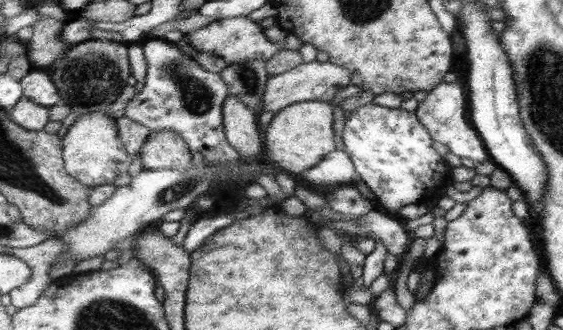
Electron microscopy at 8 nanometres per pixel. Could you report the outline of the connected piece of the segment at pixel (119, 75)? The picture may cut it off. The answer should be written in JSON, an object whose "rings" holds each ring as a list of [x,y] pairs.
{"rings":[[[86,40],[76,44],[74,49],[70,49],[65,53],[62,59],[59,59],[54,63],[54,68],[48,71],[56,87],[58,87],[61,101],[60,103],[66,104],[68,107],[72,107],[72,113],[64,119],[64,131],[61,136],[65,136],[65,131],[72,127],[79,117],[108,109],[110,103],[114,103],[122,89],[128,87],[128,79],[130,79],[130,61],[128,61],[128,45],[118,41],[100,41],[98,40]]]}

